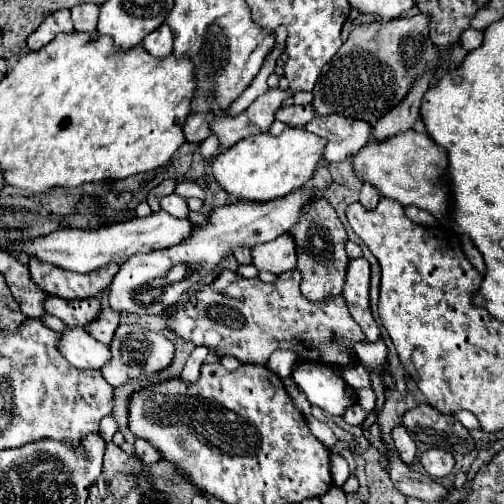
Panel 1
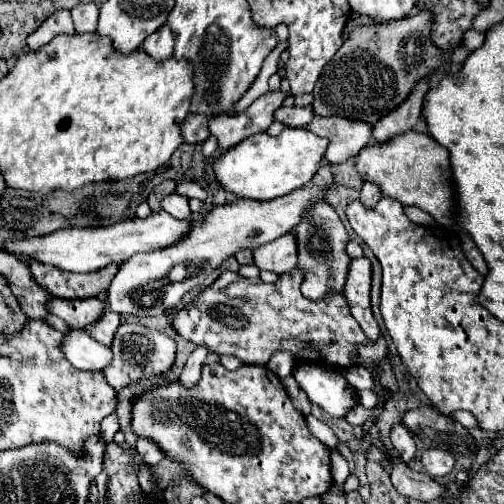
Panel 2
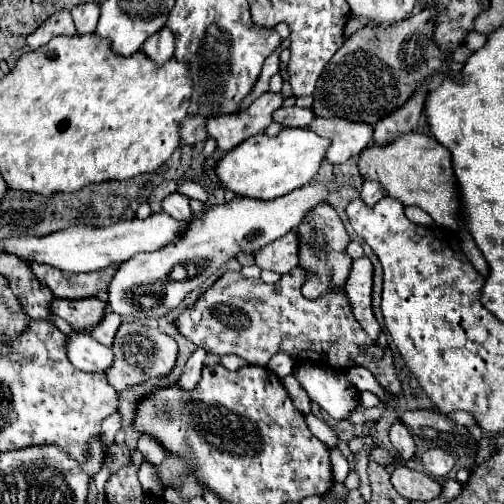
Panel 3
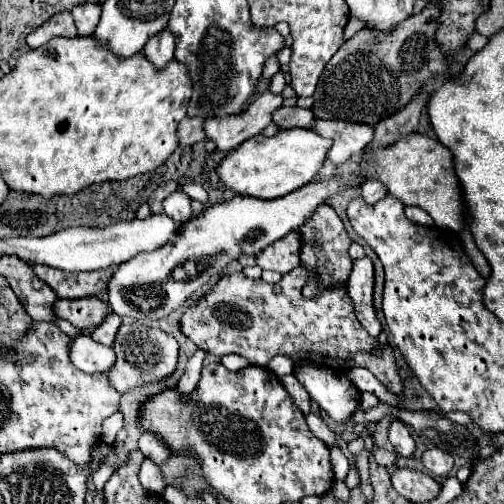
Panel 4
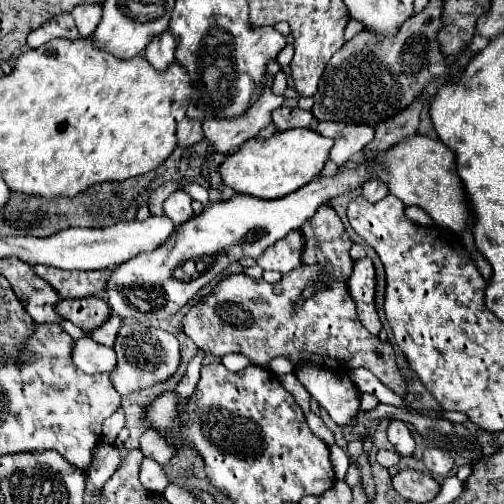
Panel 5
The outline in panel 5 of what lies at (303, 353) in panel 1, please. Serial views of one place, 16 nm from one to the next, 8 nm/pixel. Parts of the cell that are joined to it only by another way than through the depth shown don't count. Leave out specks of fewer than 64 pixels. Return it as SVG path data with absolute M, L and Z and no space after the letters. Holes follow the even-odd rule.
M298 266L284 274L278 284L252 280L244 274L230 274L184 314L182 330L204 352L214 356L236 352L258 366L266 366L276 356L286 356L294 364L314 362L340 374L362 366L374 372L392 392L404 396L406 386L398 372L392 344L382 344L360 324L346 282L330 282L318 288L310 300L302 298L302 290L320 278L322 274L316 272L314 266ZM376 350L382 356L376 356Z

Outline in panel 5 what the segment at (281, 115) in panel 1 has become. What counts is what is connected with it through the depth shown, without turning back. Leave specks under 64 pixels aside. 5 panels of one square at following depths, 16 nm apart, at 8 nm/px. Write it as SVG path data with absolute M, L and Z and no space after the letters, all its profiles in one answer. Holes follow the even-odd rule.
M276 108L272 112L272 122L278 130L290 130L290 128L298 128L298 126L312 126L312 112L310 110L302 110L302 108Z

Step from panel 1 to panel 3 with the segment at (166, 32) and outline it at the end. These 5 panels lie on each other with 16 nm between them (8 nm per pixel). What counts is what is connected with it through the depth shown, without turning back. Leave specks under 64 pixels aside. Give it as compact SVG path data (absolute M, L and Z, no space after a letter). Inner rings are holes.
M168 26L162 28L162 32L156 32L156 36L148 36L142 48L156 64L164 64L174 54L174 36Z

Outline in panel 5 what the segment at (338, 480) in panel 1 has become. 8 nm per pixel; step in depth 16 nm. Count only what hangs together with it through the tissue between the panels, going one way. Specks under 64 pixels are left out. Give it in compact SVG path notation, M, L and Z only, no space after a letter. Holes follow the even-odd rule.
M330 446L330 460L334 474L336 474L336 480L344 480L350 462L348 462L348 456L342 452L340 446Z

